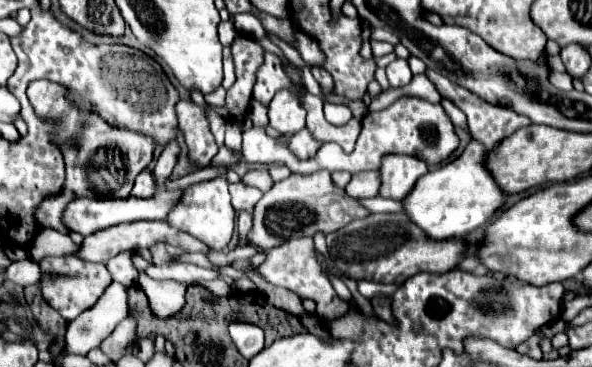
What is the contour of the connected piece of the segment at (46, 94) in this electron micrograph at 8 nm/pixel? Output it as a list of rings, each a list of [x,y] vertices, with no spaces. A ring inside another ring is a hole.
[[[31,81],[29,83],[29,103],[33,105],[35,113],[45,117],[45,119],[53,119],[55,125],[57,125],[57,135],[55,135],[55,141],[57,145],[61,147],[63,151],[63,157],[65,157],[65,167],[67,167],[67,181],[65,181],[65,187],[59,195],[55,197],[47,197],[41,207],[37,209],[37,221],[41,227],[51,227],[51,229],[57,229],[61,233],[71,233],[65,225],[63,225],[63,213],[65,213],[65,207],[67,203],[71,203],[75,199],[75,195],[79,197],[113,197],[113,199],[123,199],[123,197],[129,197],[131,195],[131,189],[133,189],[133,181],[137,177],[139,171],[143,171],[151,159],[153,159],[153,141],[147,137],[147,135],[141,135],[141,133],[133,133],[133,131],[127,131],[127,129],[115,129],[111,125],[107,125],[101,117],[97,117],[95,113],[87,113],[87,111],[81,111],[77,107],[73,107],[67,97],[65,97],[65,87],[61,87],[59,83],[53,83],[53,81]]]

